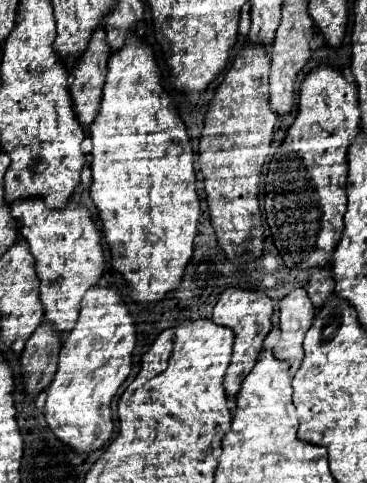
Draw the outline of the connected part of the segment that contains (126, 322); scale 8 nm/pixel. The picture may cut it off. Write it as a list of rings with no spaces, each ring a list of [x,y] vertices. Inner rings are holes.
[[[93,287],[83,297],[83,307],[73,331],[59,353],[59,369],[47,391],[45,419],[55,437],[77,453],[101,449],[113,435],[111,399],[131,373],[135,323],[115,287]]]

